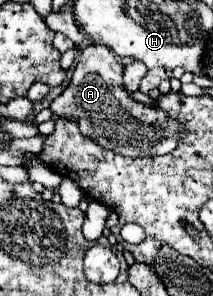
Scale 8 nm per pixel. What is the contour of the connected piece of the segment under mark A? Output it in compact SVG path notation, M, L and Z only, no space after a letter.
M102 45L84 47L72 71L70 85L50 103L52 113L56 117L74 119L84 137L94 139L100 147L124 157L156 157L174 151L182 133L186 133L186 127L168 117L162 109L132 99L122 85L122 73L124 67L116 61L116 55L110 53L110 49Z

